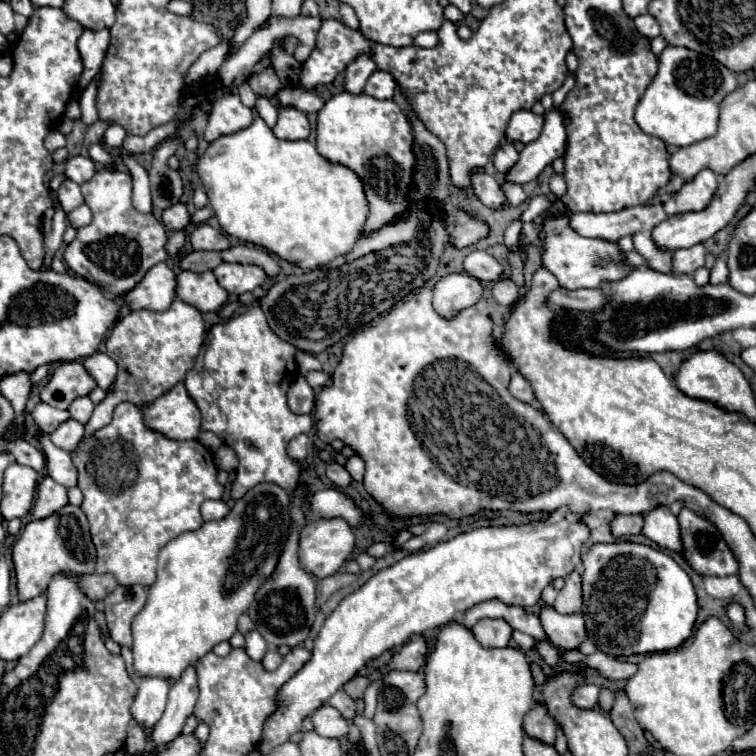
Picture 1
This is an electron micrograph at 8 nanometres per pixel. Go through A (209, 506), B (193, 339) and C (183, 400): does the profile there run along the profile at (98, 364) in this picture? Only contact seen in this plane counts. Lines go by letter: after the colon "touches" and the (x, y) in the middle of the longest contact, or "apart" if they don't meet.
A: apart
B: touches (117, 369)
C: apart

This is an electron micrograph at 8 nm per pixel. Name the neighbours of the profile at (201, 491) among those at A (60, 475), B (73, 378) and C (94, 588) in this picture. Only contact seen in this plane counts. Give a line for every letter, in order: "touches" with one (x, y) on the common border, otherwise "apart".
A: touches (75, 467)
B: apart
C: touches (109, 573)

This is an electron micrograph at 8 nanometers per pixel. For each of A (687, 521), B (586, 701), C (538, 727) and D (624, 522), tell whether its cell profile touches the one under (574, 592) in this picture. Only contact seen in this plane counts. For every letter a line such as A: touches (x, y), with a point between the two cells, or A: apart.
A: apart
B: apart
C: apart
D: apart

